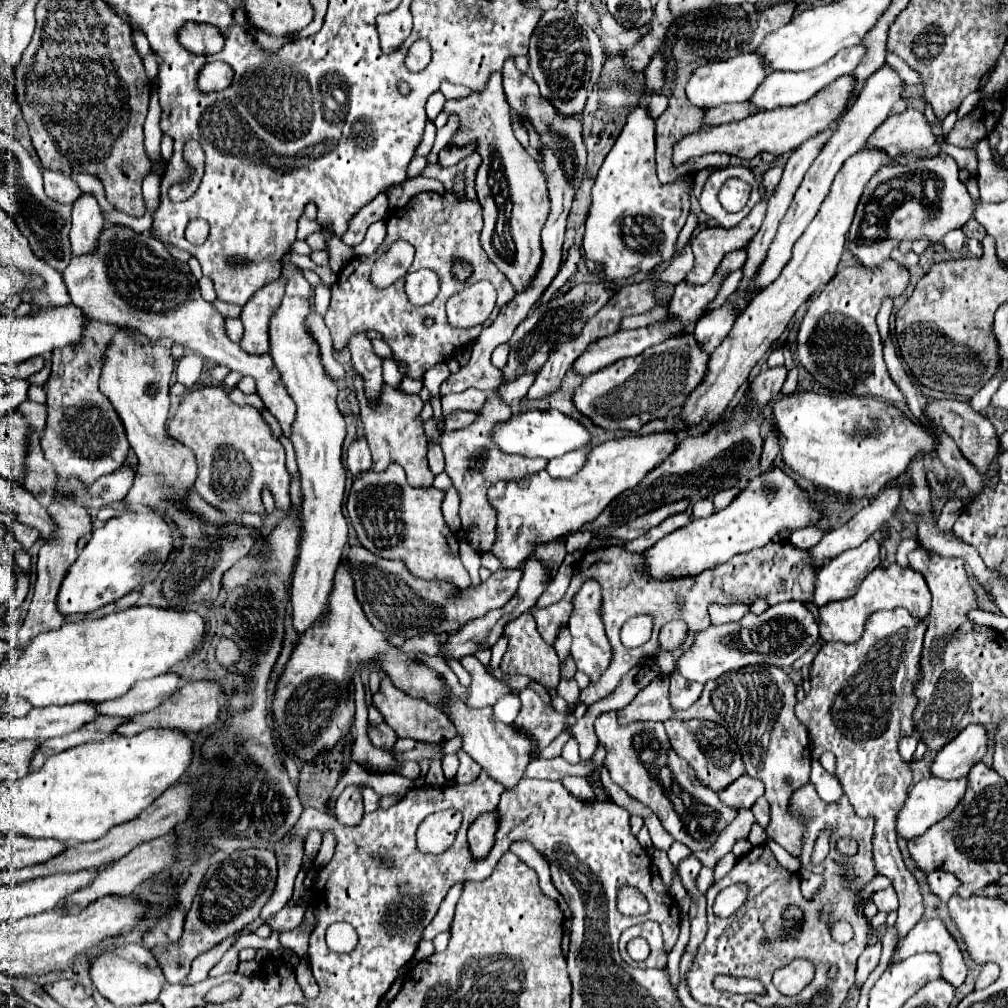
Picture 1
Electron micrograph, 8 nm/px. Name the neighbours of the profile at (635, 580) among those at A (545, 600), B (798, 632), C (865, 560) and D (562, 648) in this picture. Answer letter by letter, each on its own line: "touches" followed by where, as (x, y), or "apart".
A: touches (565, 592)
B: touches (789, 599)
C: touches (814, 584)
D: touches (556, 632)

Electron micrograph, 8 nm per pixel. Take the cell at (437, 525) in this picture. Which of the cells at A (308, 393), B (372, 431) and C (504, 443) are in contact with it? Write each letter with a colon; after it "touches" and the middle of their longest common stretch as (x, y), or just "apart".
A: touches (349, 522)
B: touches (404, 474)
C: apart

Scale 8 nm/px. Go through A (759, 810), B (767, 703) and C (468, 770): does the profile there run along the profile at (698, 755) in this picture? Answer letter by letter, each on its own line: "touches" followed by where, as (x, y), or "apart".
A: apart
B: touches (715, 723)
C: apart

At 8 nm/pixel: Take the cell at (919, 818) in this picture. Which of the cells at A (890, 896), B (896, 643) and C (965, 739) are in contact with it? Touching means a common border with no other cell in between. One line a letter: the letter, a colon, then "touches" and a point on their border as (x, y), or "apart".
A: apart
B: touches (899, 811)
C: touches (949, 778)

